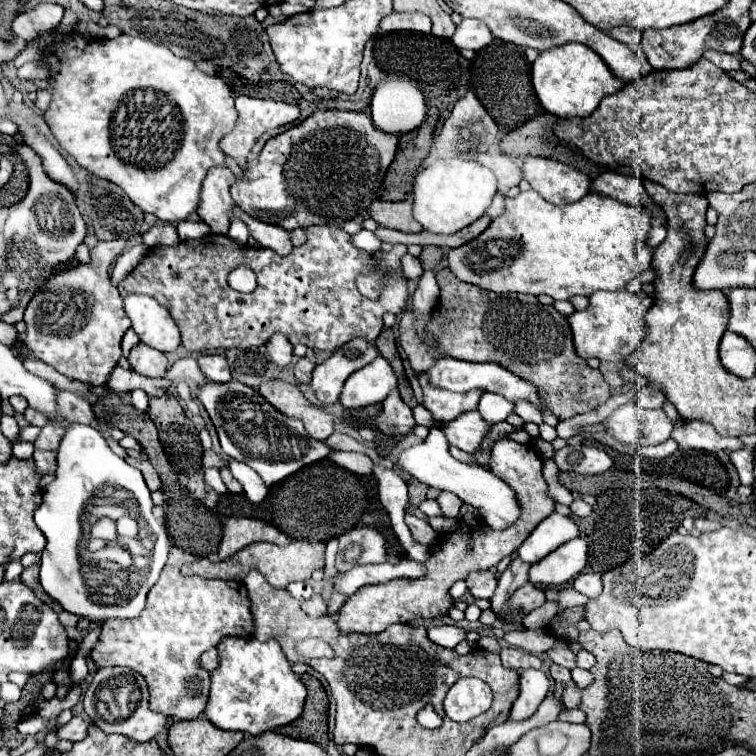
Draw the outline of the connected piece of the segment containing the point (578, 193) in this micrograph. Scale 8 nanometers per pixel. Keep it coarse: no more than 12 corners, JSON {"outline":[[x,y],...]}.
{"outline":[[527,157],[523,179],[549,203],[583,199],[589,177],[543,157]]}

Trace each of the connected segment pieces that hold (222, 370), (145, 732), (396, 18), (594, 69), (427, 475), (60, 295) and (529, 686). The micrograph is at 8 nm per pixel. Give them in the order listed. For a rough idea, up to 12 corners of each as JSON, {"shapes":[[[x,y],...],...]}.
{"shapes":[[[201,355],[201,373],[213,383],[231,381],[223,355]],[[103,667],[89,683],[87,717],[105,733],[145,743],[167,717],[149,709],[145,679]],[[391,13],[381,31],[431,33],[423,13]],[[581,43],[541,51],[543,109],[589,117],[625,81]],[[437,427],[397,465],[455,493],[493,529],[521,515],[517,495],[487,467],[453,459]],[[125,239],[31,297],[21,343],[103,385],[131,327],[109,265]],[[539,669],[521,673],[521,691],[511,721],[529,719],[549,693],[549,677]]]}

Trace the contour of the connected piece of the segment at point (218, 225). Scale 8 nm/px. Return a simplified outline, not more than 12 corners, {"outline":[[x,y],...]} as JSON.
{"outline":[[215,167],[201,185],[197,215],[227,235],[235,175]]}

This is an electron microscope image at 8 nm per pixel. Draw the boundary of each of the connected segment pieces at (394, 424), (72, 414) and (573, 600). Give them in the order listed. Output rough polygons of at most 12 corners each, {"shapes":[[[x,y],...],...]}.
{"shapes":[[[397,389],[382,402],[377,431],[394,437],[411,435],[415,419]],[[57,390],[60,416],[69,423],[91,425],[91,403]],[[573,587],[563,589],[555,603],[559,609],[581,607],[589,599]]]}

